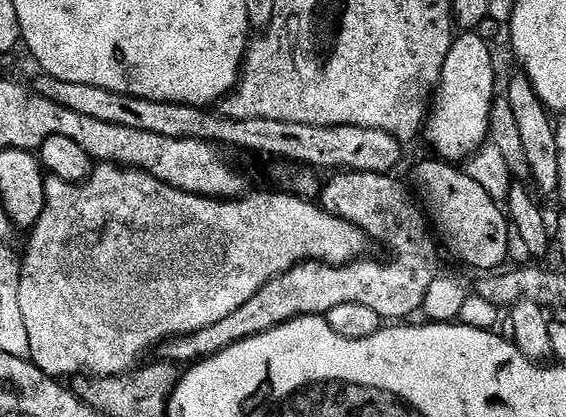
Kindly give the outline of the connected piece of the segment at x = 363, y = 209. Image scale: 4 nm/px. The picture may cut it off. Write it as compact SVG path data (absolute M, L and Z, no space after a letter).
M345 170L334 176L337 177L330 184L324 185L319 197L320 207L358 226L368 225L368 220L377 216L378 226L385 232L390 231L389 236L393 239L393 260L380 264L377 260L362 258L340 266L323 264L320 260L294 264L283 275L267 282L267 286L263 286L263 290L259 290L251 302L239 306L235 314L227 314L223 322L215 322L215 326L206 326L186 336L164 340L159 345L162 361L192 366L247 338L267 334L267 330L275 330L295 318L325 316L335 310L335 306L350 302L356 302L358 306L371 306L371 310L375 310L375 314L379 314L385 322L405 322L421 312L427 289L439 275L437 252L429 245L430 229L422 209L416 203L413 205L411 201L404 200L405 188L399 181L392 180L392 175Z

